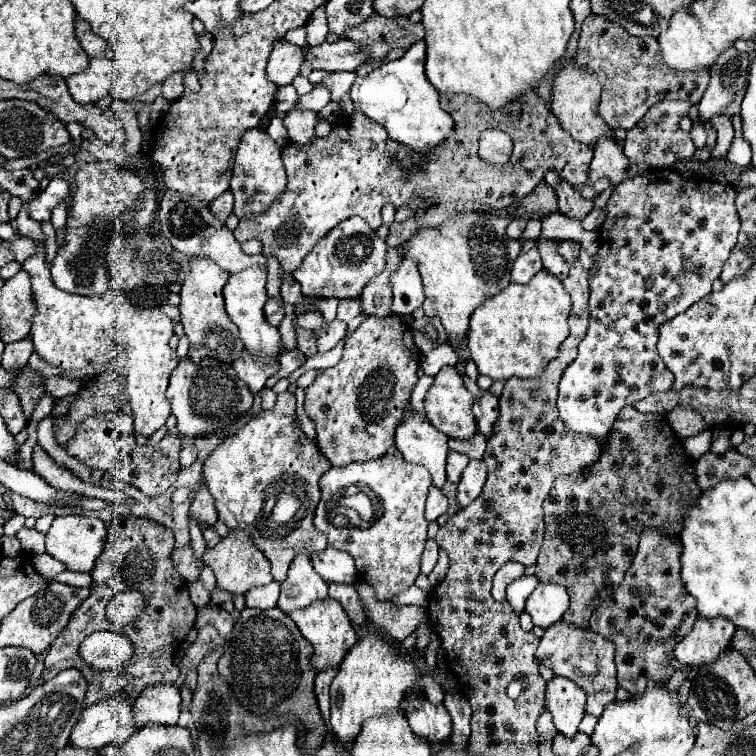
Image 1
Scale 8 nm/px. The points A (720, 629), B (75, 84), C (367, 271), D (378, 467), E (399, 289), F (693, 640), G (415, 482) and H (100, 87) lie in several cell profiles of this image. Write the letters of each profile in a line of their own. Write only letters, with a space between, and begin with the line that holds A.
A F
B H
C
D G
E

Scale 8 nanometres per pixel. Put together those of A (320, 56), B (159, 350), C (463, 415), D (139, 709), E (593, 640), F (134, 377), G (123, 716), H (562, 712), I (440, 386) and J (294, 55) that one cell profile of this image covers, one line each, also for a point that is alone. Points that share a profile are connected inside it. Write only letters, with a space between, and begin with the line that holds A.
A
B F
C I
D
E
G
H
J

